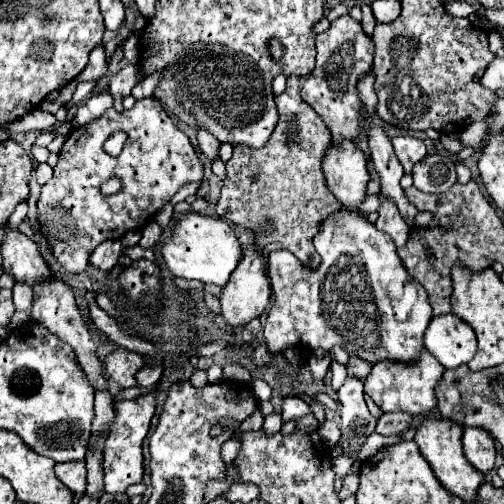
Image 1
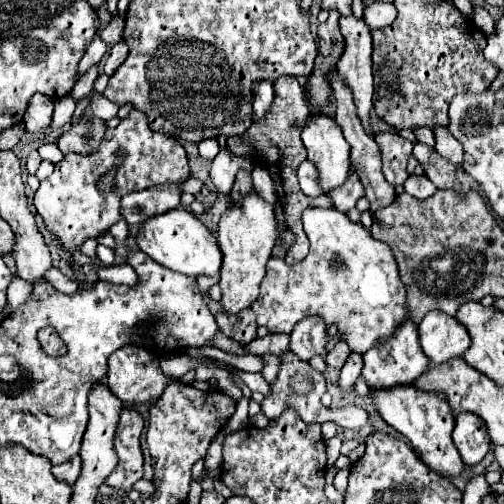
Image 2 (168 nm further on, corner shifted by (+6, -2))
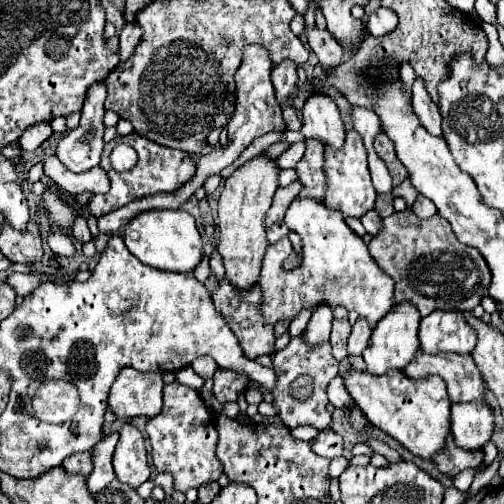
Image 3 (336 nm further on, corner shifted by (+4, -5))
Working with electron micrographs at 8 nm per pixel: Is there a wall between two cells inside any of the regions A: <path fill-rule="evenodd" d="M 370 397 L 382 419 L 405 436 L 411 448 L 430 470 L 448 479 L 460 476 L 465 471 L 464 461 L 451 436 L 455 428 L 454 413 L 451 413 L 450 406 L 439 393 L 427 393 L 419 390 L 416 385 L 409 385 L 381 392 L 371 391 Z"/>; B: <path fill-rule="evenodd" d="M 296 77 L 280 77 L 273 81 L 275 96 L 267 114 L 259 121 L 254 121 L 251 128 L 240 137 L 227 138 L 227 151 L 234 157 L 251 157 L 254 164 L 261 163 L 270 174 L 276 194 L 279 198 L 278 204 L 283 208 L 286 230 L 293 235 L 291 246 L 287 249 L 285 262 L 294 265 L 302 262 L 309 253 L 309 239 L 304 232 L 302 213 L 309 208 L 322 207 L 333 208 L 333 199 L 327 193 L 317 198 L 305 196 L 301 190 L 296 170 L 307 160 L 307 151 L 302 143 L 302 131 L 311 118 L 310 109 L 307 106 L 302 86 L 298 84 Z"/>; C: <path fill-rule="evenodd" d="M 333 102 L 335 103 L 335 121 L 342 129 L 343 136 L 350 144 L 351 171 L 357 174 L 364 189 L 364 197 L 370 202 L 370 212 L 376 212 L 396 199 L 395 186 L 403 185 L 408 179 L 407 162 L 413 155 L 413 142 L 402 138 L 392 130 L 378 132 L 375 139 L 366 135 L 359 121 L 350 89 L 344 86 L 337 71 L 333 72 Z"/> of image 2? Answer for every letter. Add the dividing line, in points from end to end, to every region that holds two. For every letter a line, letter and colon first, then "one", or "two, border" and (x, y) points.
A: one
B: one
C: two, border (375, 139), (380, 152), (383, 176), (394, 186)

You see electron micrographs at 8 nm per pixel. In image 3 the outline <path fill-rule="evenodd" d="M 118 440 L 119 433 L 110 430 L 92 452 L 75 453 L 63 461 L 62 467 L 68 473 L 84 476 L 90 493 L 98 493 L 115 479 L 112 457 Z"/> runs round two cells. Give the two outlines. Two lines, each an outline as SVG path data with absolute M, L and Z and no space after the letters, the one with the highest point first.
M110 430L109 433L103 435L103 439L92 450L93 470L86 478L90 493L98 493L115 479L112 457L118 440L119 433Z
M91 452L75 453L62 463L66 472L79 474L87 478L93 470L93 455Z

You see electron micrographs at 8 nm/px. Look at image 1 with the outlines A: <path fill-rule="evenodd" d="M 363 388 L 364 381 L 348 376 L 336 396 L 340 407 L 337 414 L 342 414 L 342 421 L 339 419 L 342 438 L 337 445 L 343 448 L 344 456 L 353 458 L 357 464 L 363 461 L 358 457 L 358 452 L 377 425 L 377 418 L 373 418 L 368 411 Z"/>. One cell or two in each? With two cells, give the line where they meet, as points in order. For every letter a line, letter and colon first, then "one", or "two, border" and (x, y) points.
A: one

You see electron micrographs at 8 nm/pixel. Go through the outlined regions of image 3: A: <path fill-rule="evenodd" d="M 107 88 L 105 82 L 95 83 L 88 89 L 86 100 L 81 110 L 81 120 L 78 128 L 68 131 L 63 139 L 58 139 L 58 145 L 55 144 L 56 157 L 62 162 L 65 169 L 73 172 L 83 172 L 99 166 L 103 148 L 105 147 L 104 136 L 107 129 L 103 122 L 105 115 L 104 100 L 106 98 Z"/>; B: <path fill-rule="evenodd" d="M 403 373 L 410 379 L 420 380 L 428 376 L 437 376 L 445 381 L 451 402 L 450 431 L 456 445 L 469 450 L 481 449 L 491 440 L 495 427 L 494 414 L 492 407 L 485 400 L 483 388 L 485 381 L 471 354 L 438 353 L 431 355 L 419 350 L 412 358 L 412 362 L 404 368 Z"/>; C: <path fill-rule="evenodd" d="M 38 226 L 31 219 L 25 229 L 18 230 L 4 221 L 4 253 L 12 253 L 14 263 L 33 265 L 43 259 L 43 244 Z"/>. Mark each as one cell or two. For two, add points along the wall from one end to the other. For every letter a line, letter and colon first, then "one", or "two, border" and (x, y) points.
A: one
B: two, border (484, 399), (475, 398), (451, 402)
C: one

